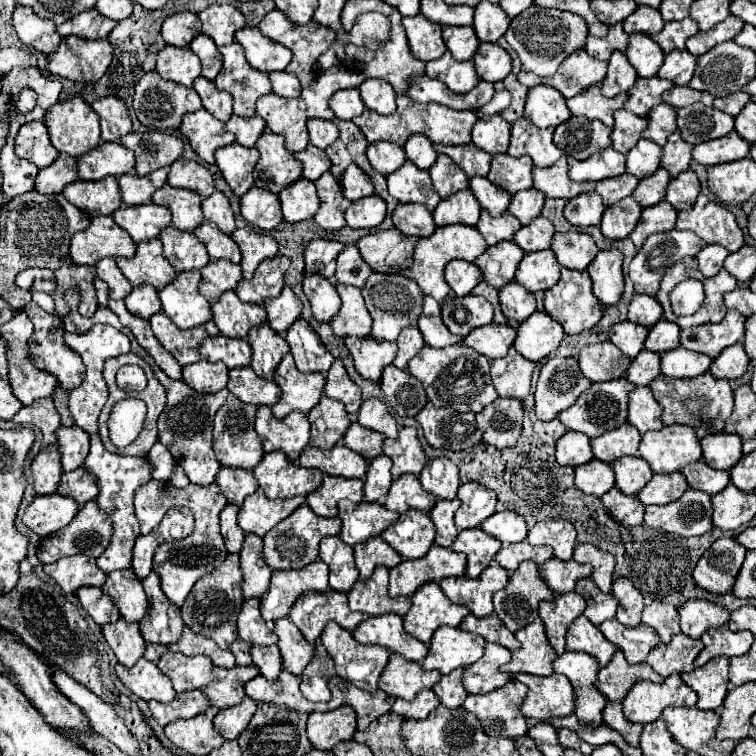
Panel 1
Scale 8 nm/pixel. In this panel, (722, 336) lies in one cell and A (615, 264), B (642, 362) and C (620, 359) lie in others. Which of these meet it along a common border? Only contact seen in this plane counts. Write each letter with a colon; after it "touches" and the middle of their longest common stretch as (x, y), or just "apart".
A: apart
B: apart
C: apart

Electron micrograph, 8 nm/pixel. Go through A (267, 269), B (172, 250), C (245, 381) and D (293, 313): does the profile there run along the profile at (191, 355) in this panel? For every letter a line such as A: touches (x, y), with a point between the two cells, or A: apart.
A: apart
B: apart
C: apart
D: apart

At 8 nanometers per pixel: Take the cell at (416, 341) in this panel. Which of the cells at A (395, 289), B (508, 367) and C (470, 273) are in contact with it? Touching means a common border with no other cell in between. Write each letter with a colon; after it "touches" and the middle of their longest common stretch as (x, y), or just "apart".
A: touches (403, 328)
B: apart
C: apart

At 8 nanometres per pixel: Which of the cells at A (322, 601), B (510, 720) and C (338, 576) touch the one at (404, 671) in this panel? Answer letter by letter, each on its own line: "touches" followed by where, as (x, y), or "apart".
A: apart
B: apart
C: apart

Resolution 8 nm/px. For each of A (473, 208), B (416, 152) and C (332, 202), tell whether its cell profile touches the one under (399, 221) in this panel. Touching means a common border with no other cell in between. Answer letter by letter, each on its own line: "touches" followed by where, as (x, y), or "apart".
A: touches (433, 219)
B: apart
C: apart

